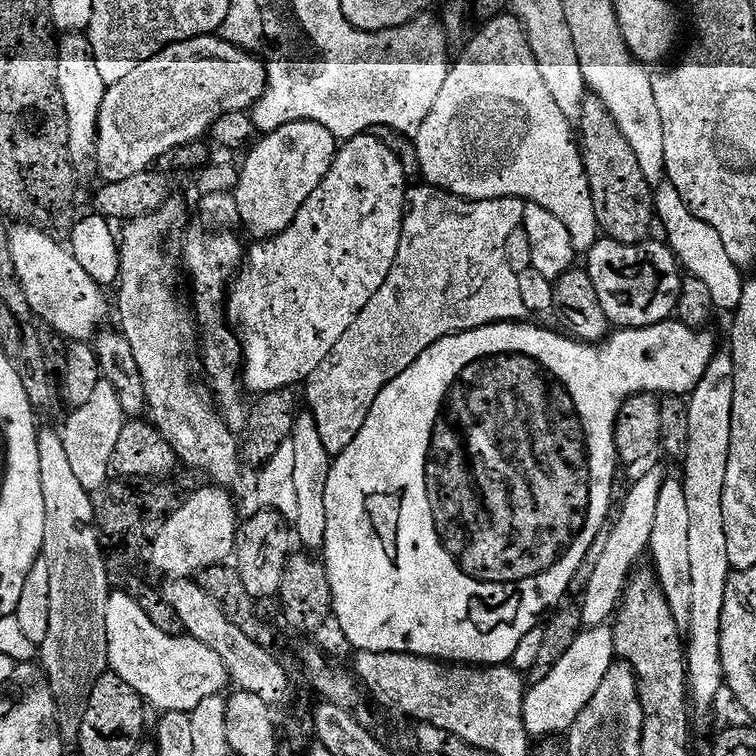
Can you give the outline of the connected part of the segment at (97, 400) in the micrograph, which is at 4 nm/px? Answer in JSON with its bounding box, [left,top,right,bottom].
[59,378,126,494]

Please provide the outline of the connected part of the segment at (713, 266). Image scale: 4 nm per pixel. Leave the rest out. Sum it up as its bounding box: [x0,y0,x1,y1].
[653,180,746,312]

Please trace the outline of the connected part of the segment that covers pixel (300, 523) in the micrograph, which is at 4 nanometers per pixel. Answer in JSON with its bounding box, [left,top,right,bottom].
[291,410,333,549]

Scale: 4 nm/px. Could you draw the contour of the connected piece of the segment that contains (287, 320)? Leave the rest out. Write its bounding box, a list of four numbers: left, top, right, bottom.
[226,134,406,394]

